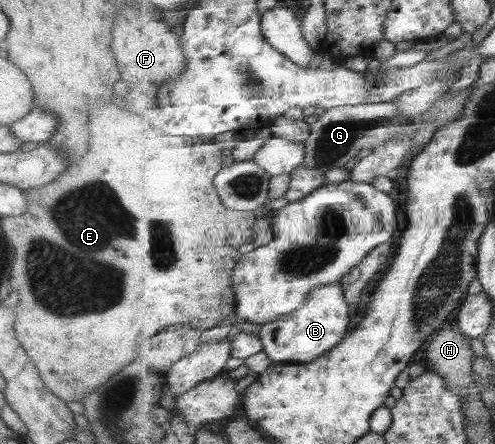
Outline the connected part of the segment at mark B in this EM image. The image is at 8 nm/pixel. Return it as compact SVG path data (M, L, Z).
M341 282L334 284L325 284L319 286L311 292L311 296L302 308L296 312L291 312L286 316L281 316L274 322L262 324L259 337L263 342L263 352L273 361L288 364L308 364L315 362L317 358L324 356L330 352L334 347L339 346L342 340L346 338L350 328L350 304L344 296L344 289Z

